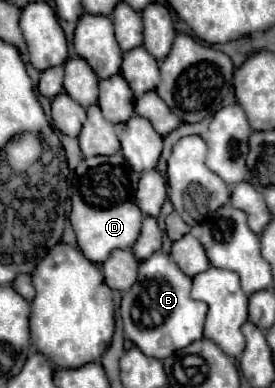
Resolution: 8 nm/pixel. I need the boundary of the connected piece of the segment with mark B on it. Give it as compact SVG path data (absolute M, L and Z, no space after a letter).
M163 250L151 254L151 258L139 264L137 282L121 298L121 318L125 336L145 354L159 360L171 356L175 350L203 338L203 320L207 304L191 300L191 278L179 270Z

